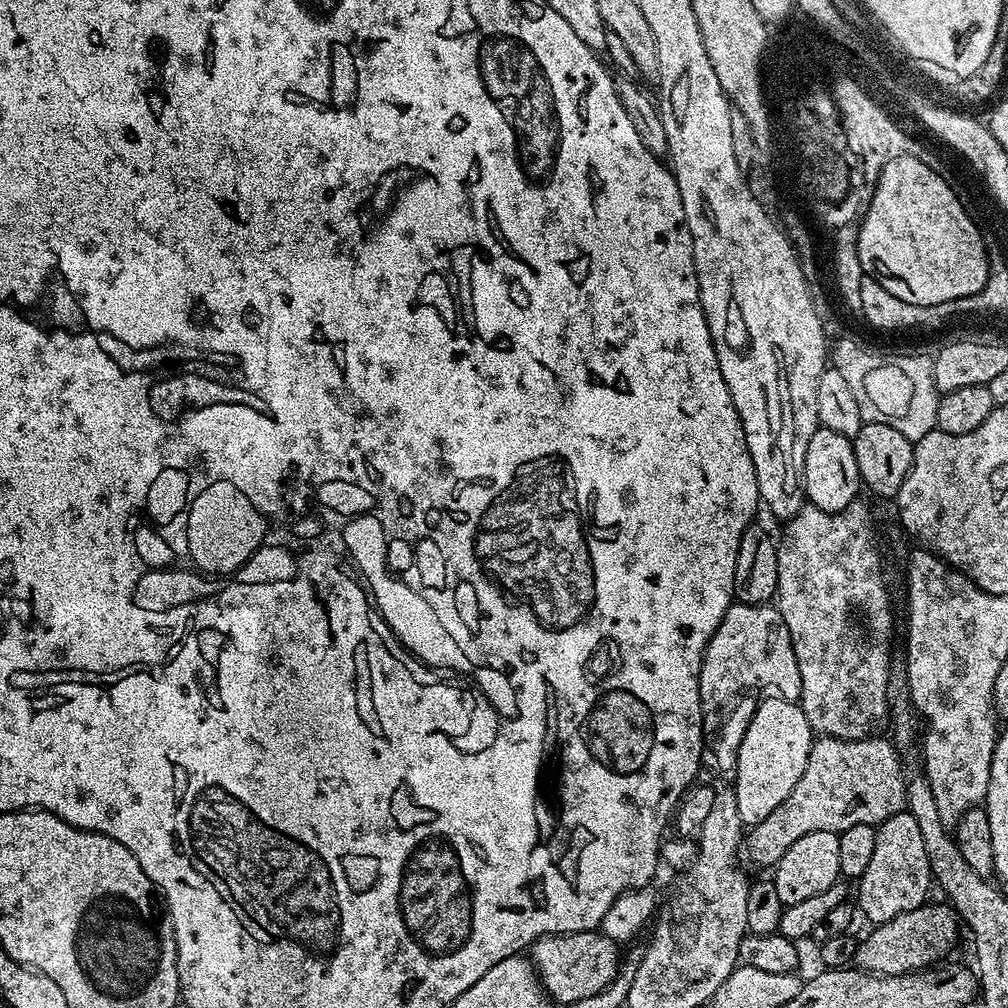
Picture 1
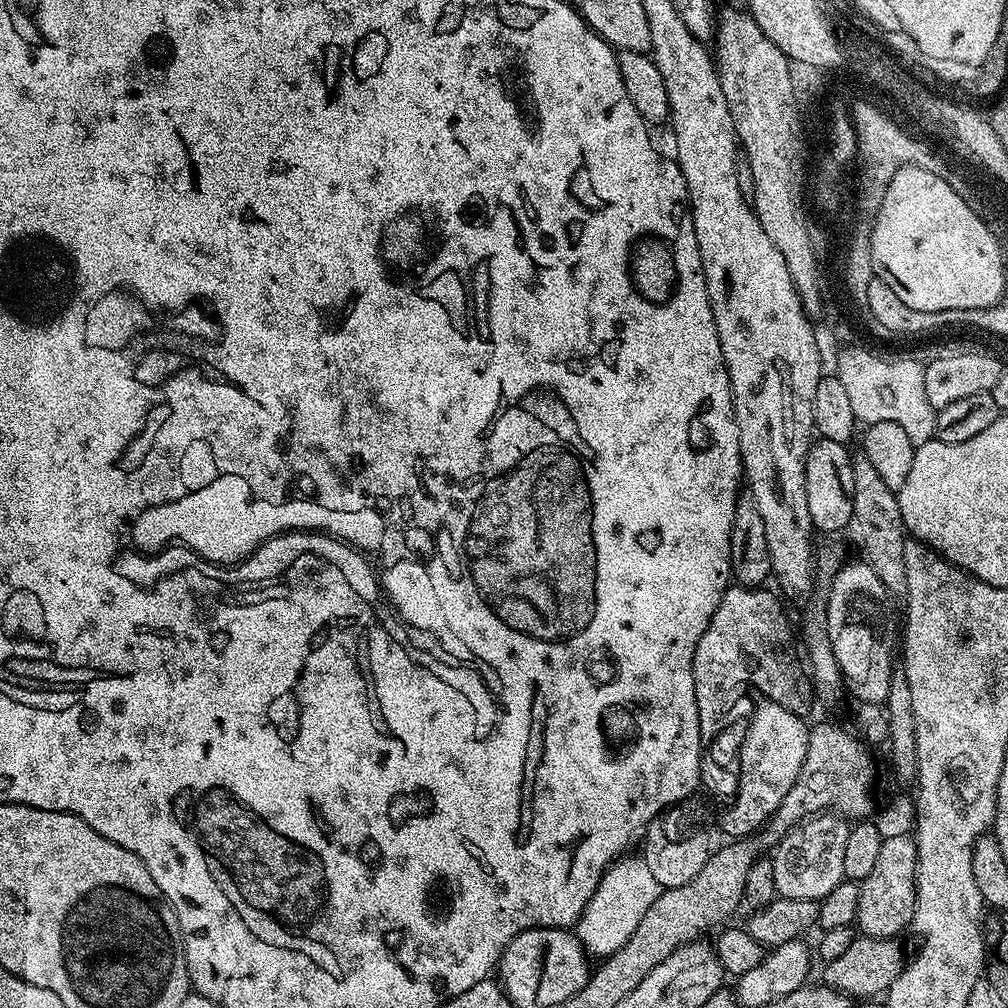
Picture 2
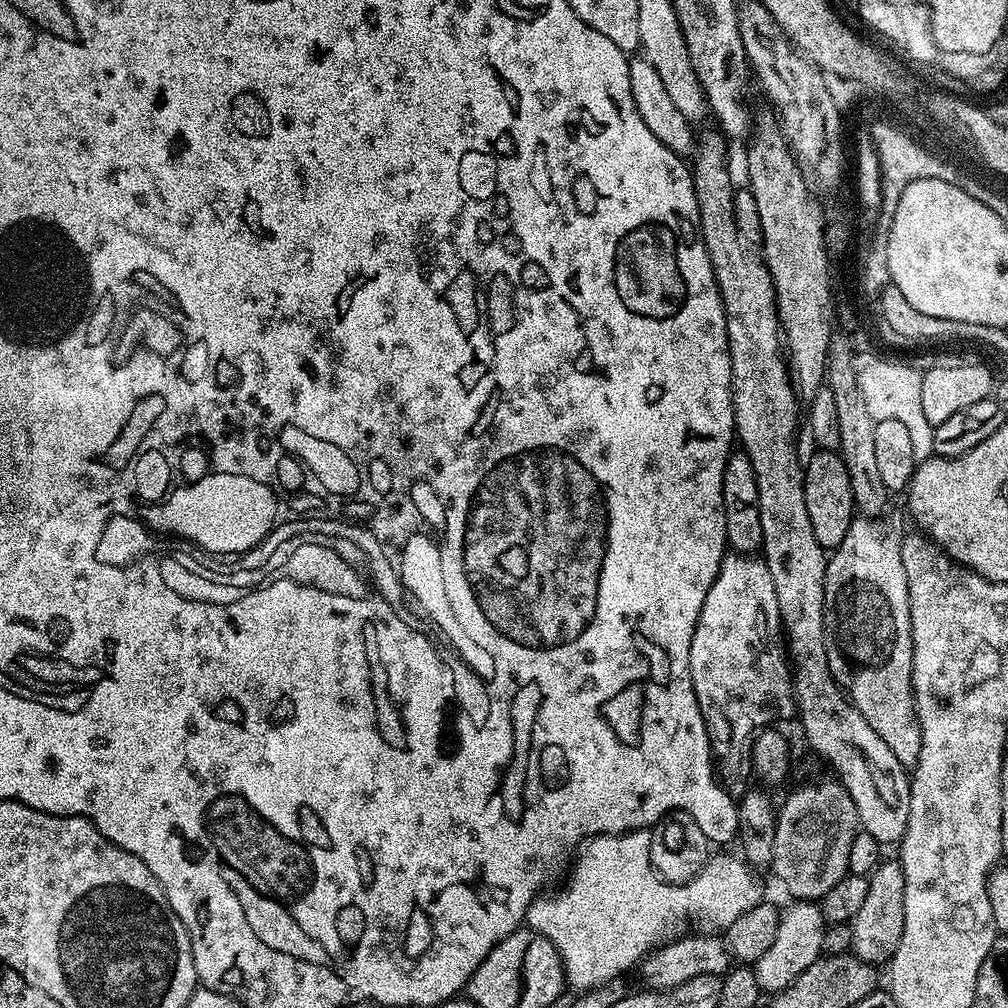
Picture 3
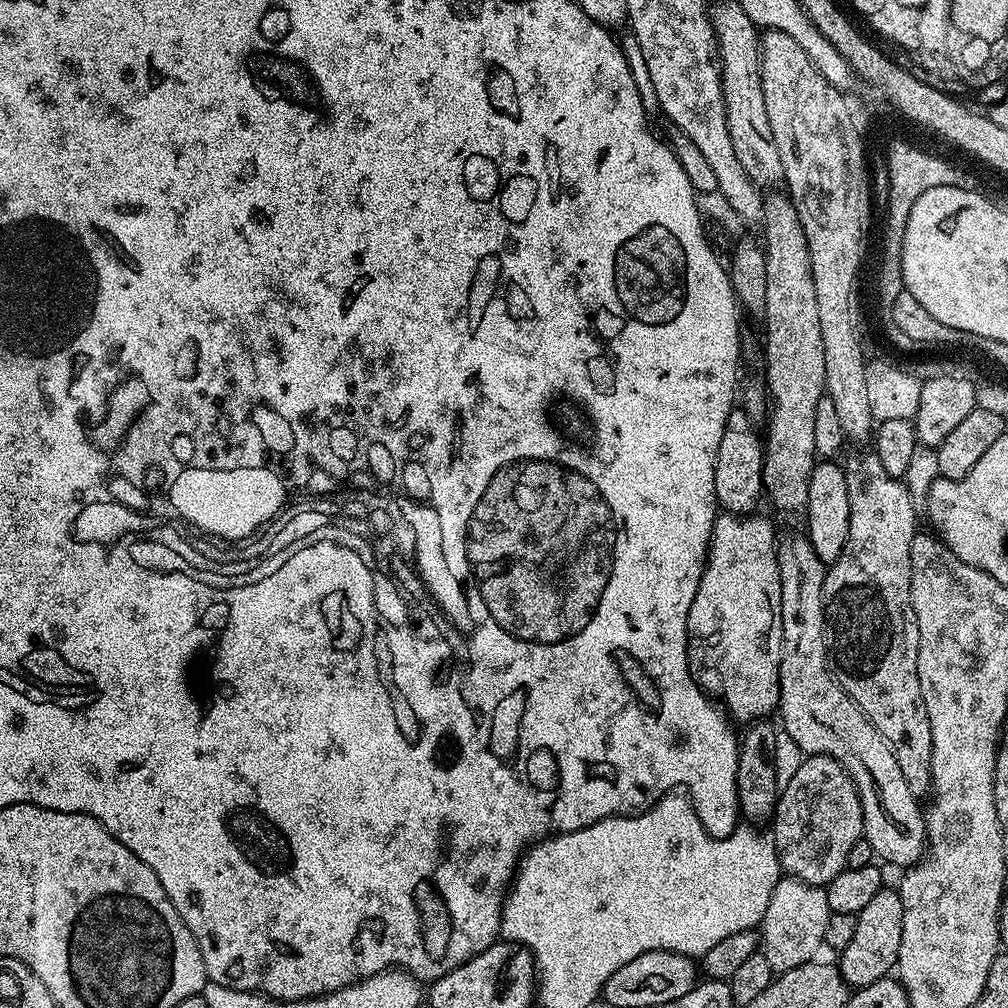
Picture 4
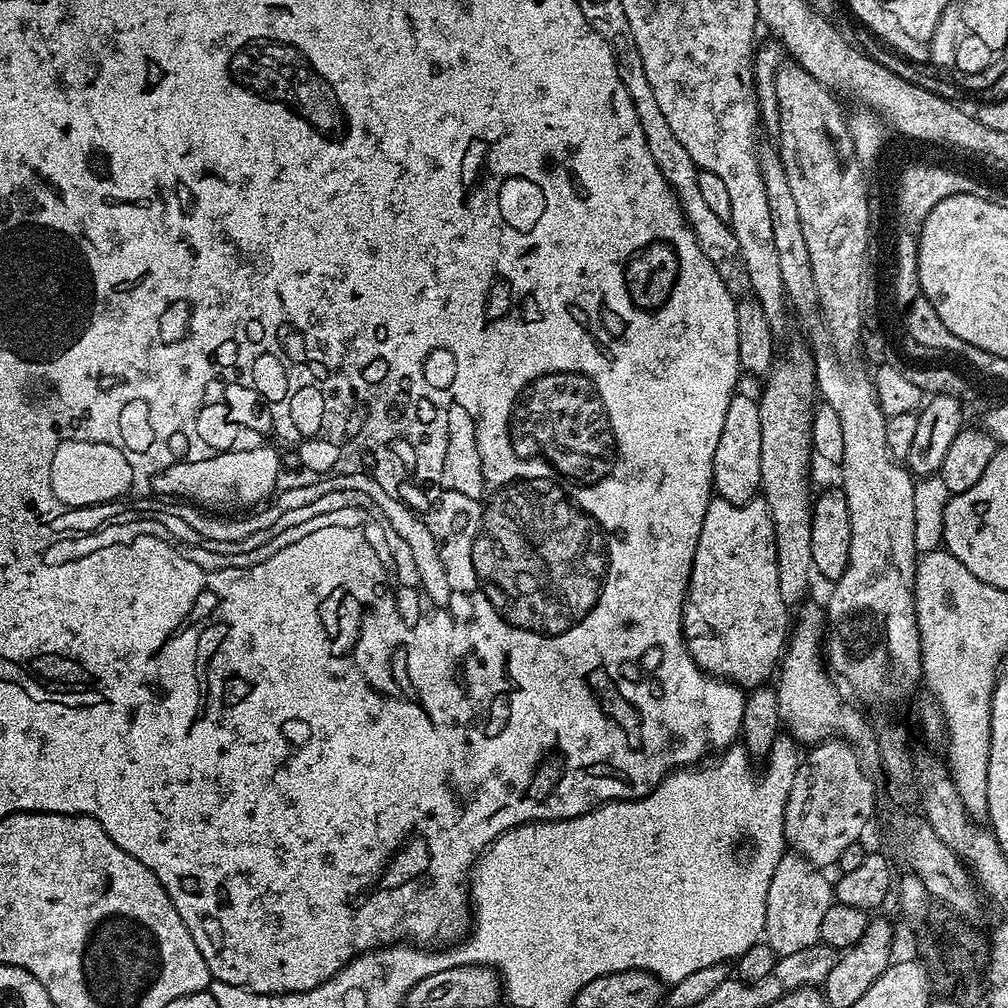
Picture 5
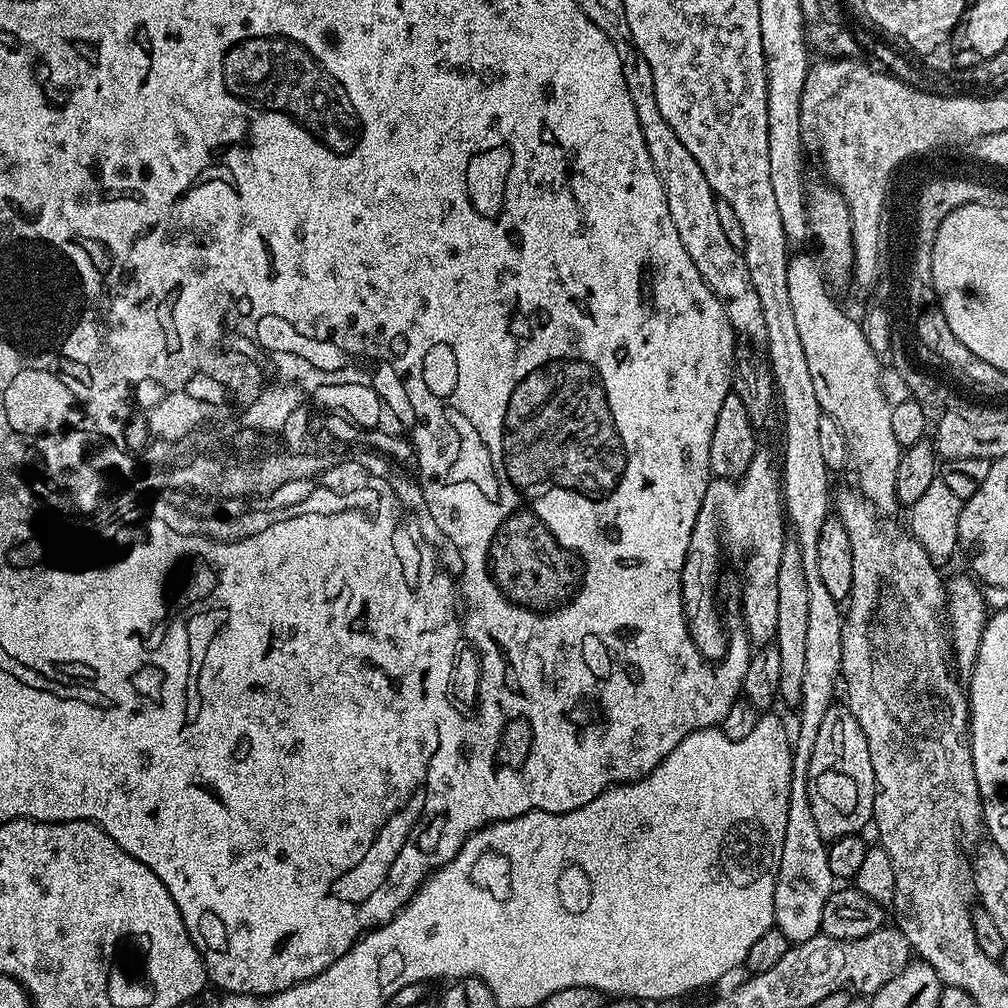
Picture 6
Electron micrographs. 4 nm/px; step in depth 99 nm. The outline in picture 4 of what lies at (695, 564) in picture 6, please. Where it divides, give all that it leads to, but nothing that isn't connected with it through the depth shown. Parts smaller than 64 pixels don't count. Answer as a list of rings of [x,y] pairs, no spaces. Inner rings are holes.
[[[731,514],[717,515],[712,527],[712,541],[708,543],[708,561],[704,563],[704,573],[698,582],[698,594],[694,594],[694,602],[690,602],[688,615],[688,669],[696,679],[696,685],[709,697],[715,698],[726,709],[727,715],[733,721],[760,722],[777,711],[780,702],[780,655],[782,654],[782,626],[780,625],[780,599],[782,598],[782,582],[778,570],[778,535],[772,529],[772,524],[761,514],[734,516]]]

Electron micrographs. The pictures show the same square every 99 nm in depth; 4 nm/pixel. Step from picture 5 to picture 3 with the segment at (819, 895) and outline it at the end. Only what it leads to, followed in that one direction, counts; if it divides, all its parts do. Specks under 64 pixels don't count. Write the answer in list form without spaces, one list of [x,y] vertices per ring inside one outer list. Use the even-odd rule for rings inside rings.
[[[792,902],[792,905],[786,907],[780,913],[780,925],[774,938],[770,942],[770,950],[758,958],[754,966],[758,986],[761,993],[775,994],[783,992],[790,987],[814,961],[819,960],[822,955],[822,934],[825,930],[824,915],[819,907],[812,902]]]

